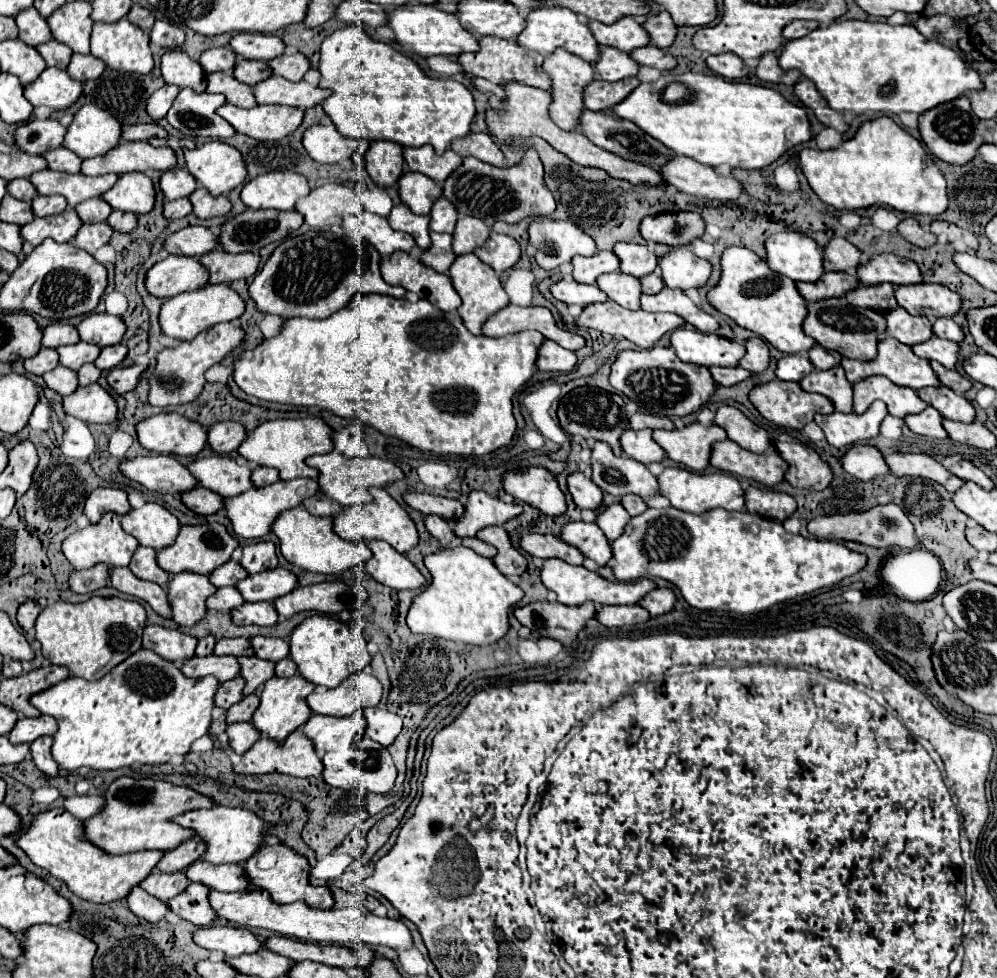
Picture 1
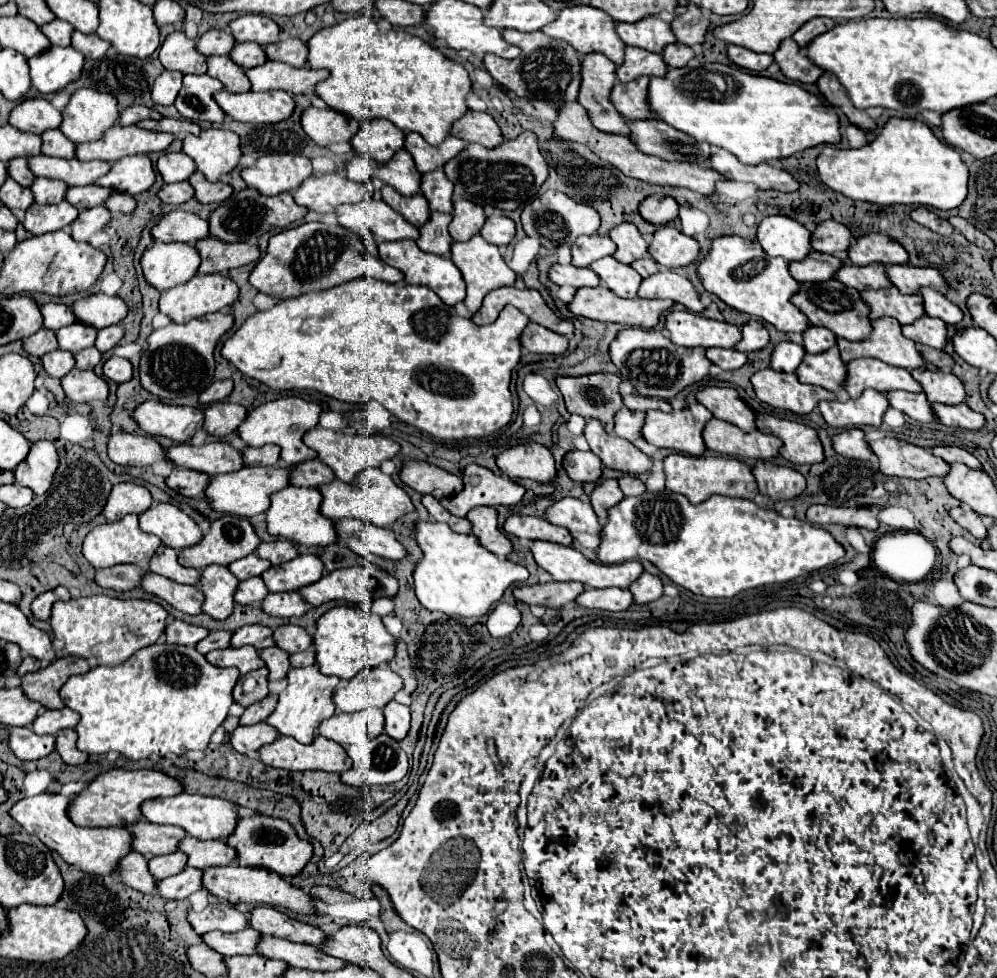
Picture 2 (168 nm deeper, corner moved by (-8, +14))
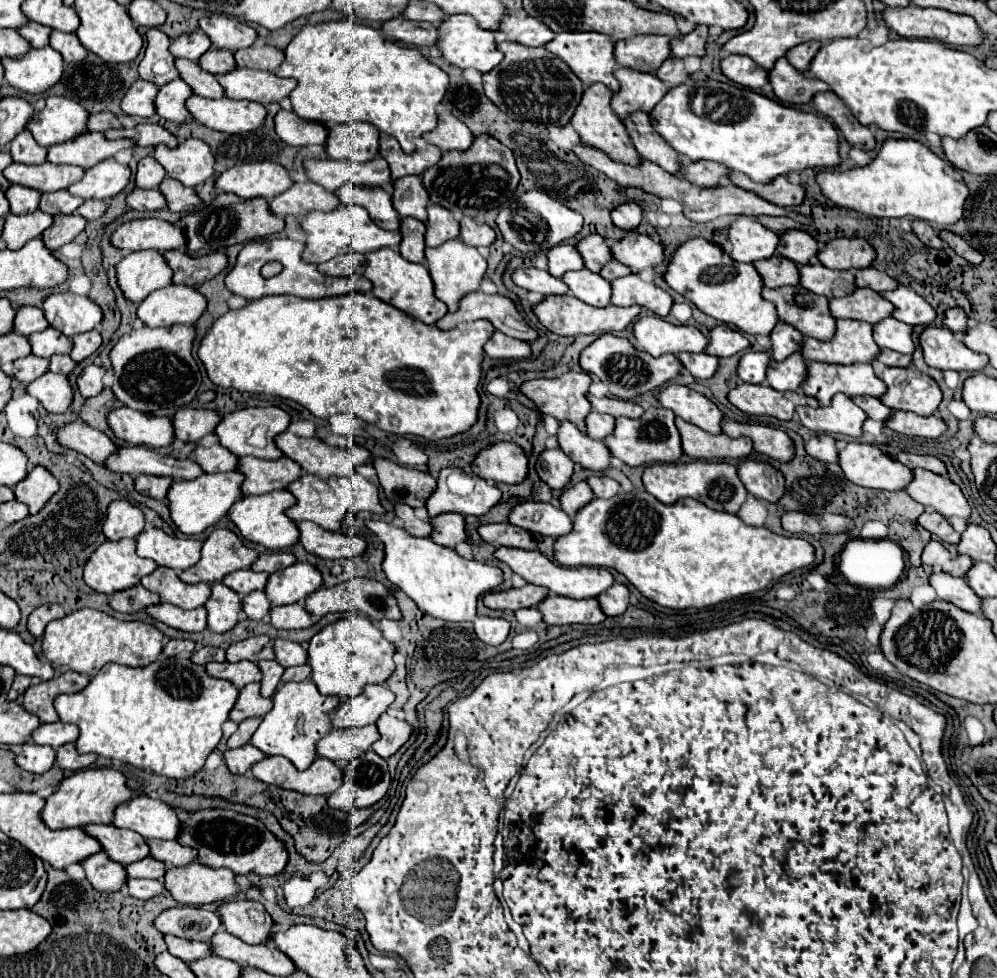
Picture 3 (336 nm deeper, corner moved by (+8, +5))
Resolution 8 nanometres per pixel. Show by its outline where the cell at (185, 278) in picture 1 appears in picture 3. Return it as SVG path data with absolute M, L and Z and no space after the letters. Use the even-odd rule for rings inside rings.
M134 251L116 265L118 287L132 303L144 301L152 291L172 283L172 271L164 263L162 253Z

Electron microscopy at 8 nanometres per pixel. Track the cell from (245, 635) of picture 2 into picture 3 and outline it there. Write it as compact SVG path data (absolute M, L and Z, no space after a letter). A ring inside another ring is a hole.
M266 635L260 637L252 637L252 639L244 639L242 643L234 643L232 647L228 647L226 657L230 663L238 663L238 661L262 661L262 659L274 659L274 649L272 649L272 639Z

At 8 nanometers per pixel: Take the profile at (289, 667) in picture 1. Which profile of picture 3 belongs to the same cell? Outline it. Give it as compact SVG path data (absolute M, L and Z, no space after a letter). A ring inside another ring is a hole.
M298 665L298 667L288 667L284 671L284 679L282 683L288 683L288 681L306 681L310 677L310 665Z

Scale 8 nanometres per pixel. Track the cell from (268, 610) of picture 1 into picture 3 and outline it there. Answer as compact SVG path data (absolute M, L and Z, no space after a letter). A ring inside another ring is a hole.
M300 603L272 607L270 619L276 629L304 629L314 625L312 615Z

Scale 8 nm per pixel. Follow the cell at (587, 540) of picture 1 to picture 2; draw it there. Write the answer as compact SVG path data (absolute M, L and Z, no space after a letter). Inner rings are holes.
M562 498L560 502L552 504L546 510L546 520L570 532L588 532L594 536L600 536L602 532L602 526L590 502L584 502L580 498Z

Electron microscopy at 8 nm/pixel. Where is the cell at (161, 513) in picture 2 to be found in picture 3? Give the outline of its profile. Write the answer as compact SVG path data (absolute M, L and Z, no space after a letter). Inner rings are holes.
M146 527L138 537L138 555L156 561L162 567L170 567L174 571L186 571L200 561L202 541L194 537L170 537L162 529Z

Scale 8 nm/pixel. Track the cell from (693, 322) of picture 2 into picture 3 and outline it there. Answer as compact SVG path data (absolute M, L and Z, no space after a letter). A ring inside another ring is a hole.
M642 317L634 325L634 347L652 357L662 353L702 353L708 339L692 325L672 325L660 317Z

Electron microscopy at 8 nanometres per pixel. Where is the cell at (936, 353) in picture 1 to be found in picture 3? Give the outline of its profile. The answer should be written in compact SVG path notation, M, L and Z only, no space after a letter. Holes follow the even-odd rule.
M886 317L874 325L874 341L882 349L892 349L892 351L906 353L906 355L912 355L914 351L912 327L892 317Z

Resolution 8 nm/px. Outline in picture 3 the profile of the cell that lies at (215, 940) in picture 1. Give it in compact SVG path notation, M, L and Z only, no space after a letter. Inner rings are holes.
M174 907L162 911L154 919L154 927L160 933L172 933L176 937L208 941L220 927L220 917L202 907Z

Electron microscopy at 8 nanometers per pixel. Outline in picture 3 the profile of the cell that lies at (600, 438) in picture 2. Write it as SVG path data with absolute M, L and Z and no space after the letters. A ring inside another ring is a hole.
M562 421L556 439L558 439L560 449L574 463L582 465L584 469L590 469L590 471L608 469L612 455L608 455L608 449L604 447L604 443L596 441L596 439L590 439L588 435L580 433L574 423Z

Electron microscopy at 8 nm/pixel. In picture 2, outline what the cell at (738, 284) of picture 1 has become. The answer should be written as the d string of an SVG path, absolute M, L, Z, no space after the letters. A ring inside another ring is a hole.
M742 236L716 238L710 254L698 266L698 276L702 278L704 288L716 294L722 302L738 312L770 322L780 332L804 332L810 326L808 318L790 302L790 298L800 290L800 284L790 276L788 262L764 254L756 240Z

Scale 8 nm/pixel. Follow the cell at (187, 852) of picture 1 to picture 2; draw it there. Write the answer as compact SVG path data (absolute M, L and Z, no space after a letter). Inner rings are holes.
M146 820L128 826L128 830L134 834L134 850L154 856L176 852L178 844L188 836L186 830L182 830L180 826L162 826Z

